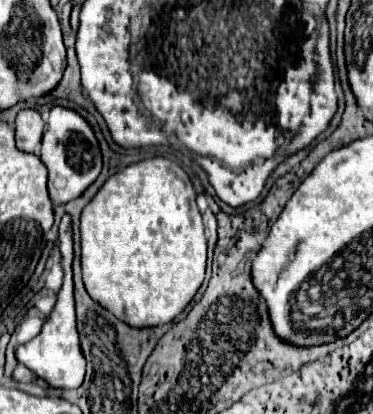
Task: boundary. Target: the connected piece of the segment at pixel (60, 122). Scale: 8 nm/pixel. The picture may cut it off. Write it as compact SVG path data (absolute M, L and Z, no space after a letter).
M53 106L49 110L47 132L43 134L39 156L49 170L49 192L55 204L67 204L81 196L97 180L103 168L101 148L91 124L79 112L65 106Z

